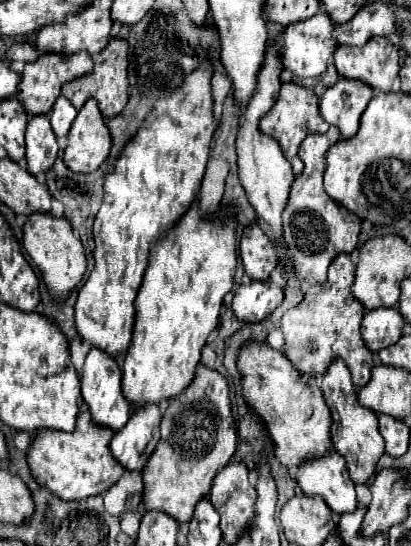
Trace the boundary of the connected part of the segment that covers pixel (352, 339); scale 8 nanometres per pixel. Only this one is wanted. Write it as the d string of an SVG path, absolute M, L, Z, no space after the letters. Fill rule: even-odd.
M339 254L333 258L327 280L323 284L311 286L301 304L287 310L281 320L281 330L285 334L285 348L287 358L293 366L307 374L307 376L321 376L325 374L327 366L341 356L353 376L353 384L357 388L365 386L371 368L373 368L373 354L365 348L361 340L361 316L365 314L363 304L353 298L351 286L355 280L355 264L349 254Z

